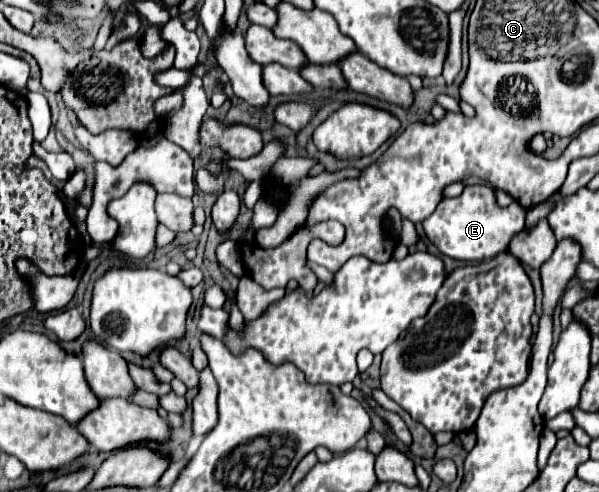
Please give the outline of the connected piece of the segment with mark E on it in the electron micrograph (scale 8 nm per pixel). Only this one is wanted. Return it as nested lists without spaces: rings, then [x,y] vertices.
[[[468,185],[464,187],[462,195],[454,199],[444,197],[438,203],[436,211],[422,221],[422,227],[426,239],[436,245],[442,255],[460,261],[484,261],[508,249],[514,233],[520,233],[524,229],[524,215],[526,209],[518,201],[512,201],[508,207],[500,207],[496,203],[496,193],[492,187]]]

